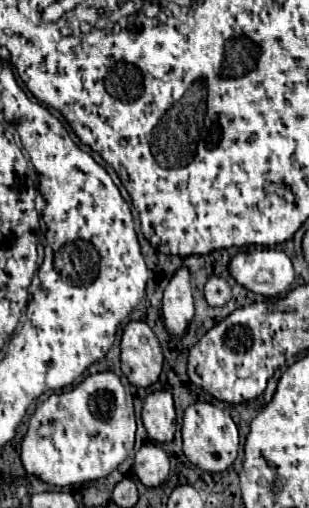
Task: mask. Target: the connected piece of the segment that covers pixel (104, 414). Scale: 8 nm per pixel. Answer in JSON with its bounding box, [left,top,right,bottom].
[21,371,135,487]

